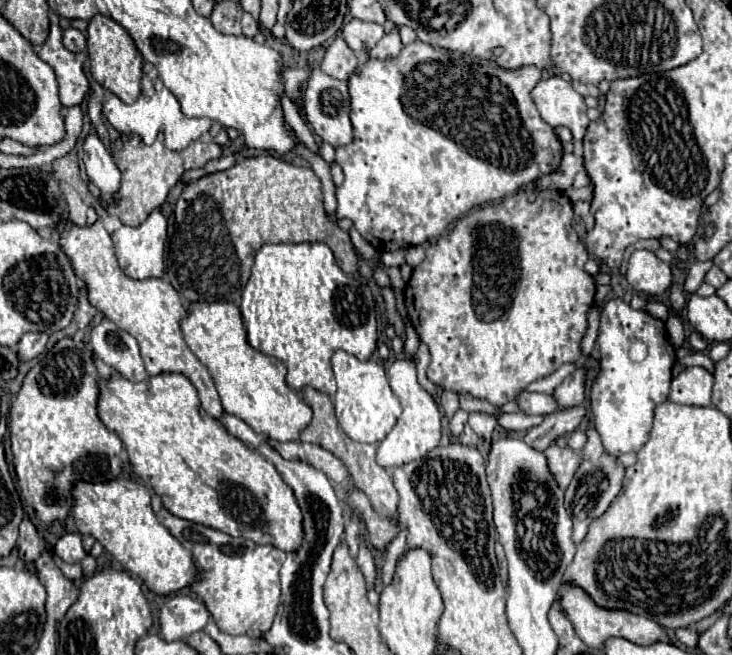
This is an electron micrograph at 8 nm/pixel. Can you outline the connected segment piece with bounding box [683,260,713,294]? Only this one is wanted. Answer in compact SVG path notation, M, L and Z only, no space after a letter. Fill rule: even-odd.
M707 260L707 262L695 262L691 268L689 268L689 274L687 274L687 278L685 278L685 292L689 294L689 292L693 292L693 288L699 288L699 284L703 282L703 278L705 278L705 274L707 274L707 270L713 266L713 262L711 260Z

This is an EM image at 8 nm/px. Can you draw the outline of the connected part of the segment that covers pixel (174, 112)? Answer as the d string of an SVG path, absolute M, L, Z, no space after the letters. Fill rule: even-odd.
M145 62L142 72L141 96L133 104L125 104L117 96L111 96L109 100L103 102L103 114L115 130L119 130L123 134L137 134L143 138L145 144L153 144L157 132L165 132L165 146L169 150L177 150L177 152L187 148L191 142L199 140L203 134L209 132L211 120L209 118L187 118L181 112L177 98L163 86L163 82L157 74L157 68L153 64Z

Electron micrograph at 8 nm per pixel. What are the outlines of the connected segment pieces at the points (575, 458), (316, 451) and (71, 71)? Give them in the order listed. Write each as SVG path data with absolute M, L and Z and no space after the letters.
M551 444L545 450L545 456L549 458L549 470L553 470L553 476L557 478L559 486L565 490L573 478L573 474L577 472L577 468L581 466L583 454L571 450L569 446L559 448L557 444Z
M273 442L273 446L277 446L277 450L281 450L283 458L297 458L297 460L307 460L309 464L313 464L315 468L319 468L321 472L327 474L327 478L331 482L345 482L349 478L347 468L343 466L343 462L333 456L329 450L317 446L317 444L305 444L305 442Z
M51 24L49 38L37 52L43 62L53 66L59 82L59 96L61 104L65 108L79 106L83 98L89 92L89 80L83 72L85 58L77 58L73 52L69 52L61 42L61 28L59 24Z

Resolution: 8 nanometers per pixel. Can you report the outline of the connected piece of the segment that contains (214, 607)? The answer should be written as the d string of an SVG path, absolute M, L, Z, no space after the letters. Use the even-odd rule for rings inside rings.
M165 508L157 512L157 520L193 552L201 580L193 584L193 592L205 602L219 630L225 634L245 634L249 638L263 638L277 614L281 586L279 568L285 562L285 552L273 544L259 546L249 538L233 538L225 532L213 530L169 514Z

